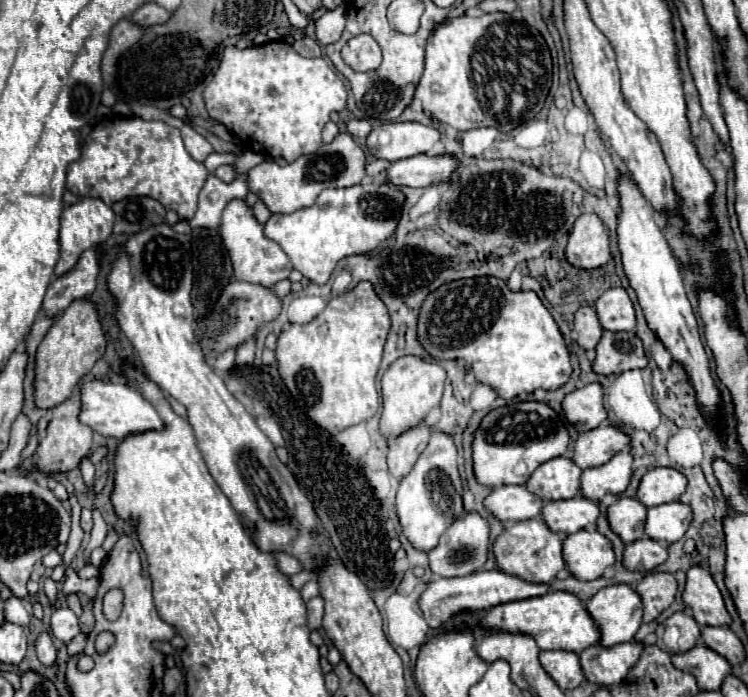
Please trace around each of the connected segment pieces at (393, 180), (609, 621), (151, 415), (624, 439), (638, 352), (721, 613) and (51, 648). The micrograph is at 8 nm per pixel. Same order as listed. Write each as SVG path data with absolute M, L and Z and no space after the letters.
M415 155L409 159L393 161L385 171L387 181L395 187L429 187L435 181L447 181L459 161L453 155L445 157L425 157Z
M629 585L603 587L587 601L585 609L597 621L601 629L599 645L605 647L633 641L643 621L643 603Z
M85 375L79 383L79 395L81 395L81 413L79 421L83 425L89 425L95 433L103 437L115 437L125 439L129 433L141 433L147 429L161 429L163 421L155 407L143 399L135 389L121 381L109 381L93 375Z
M605 423L587 433L581 433L573 445L573 461L581 469L599 467L607 463L615 453L629 445L629 435Z
M603 331L595 353L593 371L599 375L621 375L629 369L647 367L647 353L633 331Z
M691 567L687 571L687 583L683 589L683 603L691 607L699 627L705 625L731 625L731 617L725 609L723 597L711 577L703 567Z
M39 633L37 639L35 639L35 651L37 651L37 657L43 665L53 665L55 663L55 645L49 637L49 633Z

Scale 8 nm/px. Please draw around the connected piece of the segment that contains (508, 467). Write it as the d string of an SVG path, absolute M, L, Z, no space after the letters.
M511 403L489 411L473 437L473 471L485 487L525 485L529 475L545 461L567 453L569 433L555 411L545 403Z

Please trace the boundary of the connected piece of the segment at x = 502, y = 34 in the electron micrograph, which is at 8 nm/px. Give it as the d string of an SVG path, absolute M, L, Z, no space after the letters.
M489 13L481 17L455 17L435 27L427 39L425 71L417 83L415 97L423 103L423 111L433 119L451 125L455 131L477 127L495 127L501 133L511 133L517 125L533 119L545 103L551 89L551 55L541 33L525 21L509 13Z

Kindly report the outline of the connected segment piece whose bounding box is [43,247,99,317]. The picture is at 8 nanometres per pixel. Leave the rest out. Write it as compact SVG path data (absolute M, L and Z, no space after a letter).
M91 247L79 257L77 265L69 273L51 281L43 301L45 315L57 317L75 299L83 299L91 295L97 285L97 273L99 273L99 257L97 257L97 249Z

